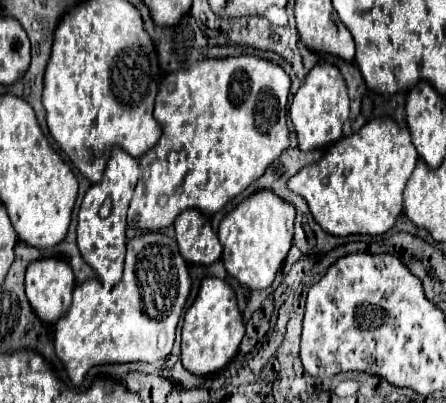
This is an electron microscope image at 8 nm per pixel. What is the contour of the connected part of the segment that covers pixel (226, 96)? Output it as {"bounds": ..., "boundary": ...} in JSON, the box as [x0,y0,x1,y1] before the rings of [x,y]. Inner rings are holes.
{"bounds":[128,56,290,230],"boundary":[[[236,56],[222,60],[202,60],[192,68],[168,74],[156,98],[154,118],[162,124],[162,138],[140,158],[142,184],[136,186],[128,208],[128,226],[136,230],[162,230],[186,210],[196,208],[210,216],[226,206],[226,202],[258,180],[266,168],[288,148],[286,102],[290,94],[288,74],[258,56]]]}

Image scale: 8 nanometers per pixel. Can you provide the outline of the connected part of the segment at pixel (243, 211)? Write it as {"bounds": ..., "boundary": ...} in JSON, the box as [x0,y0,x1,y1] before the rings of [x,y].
{"bounds":[218,190,294,290],"boundary":[[[258,190],[232,212],[228,212],[218,228],[218,240],[224,248],[222,262],[228,274],[250,290],[268,288],[292,246],[294,216],[294,206],[270,190]]]}

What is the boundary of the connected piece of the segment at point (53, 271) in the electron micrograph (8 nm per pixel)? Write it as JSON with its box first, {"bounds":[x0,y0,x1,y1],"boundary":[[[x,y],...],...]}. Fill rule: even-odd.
{"bounds":[26,258,74,324],"boundary":[[[44,258],[28,266],[26,296],[42,322],[54,324],[68,312],[72,290],[74,272],[64,260]]]}

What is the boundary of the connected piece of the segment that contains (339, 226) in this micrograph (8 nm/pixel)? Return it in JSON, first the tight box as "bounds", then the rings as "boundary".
{"bounds":[288,118,418,236],"boundary":[[[374,118],[366,122],[356,134],[346,136],[332,144],[326,156],[316,166],[302,168],[296,176],[290,178],[288,186],[294,194],[302,196],[308,202],[308,208],[314,220],[334,236],[348,236],[348,234],[384,234],[390,230],[402,212],[402,192],[406,182],[418,162],[418,152],[412,144],[410,132],[400,128],[392,118]]]}

